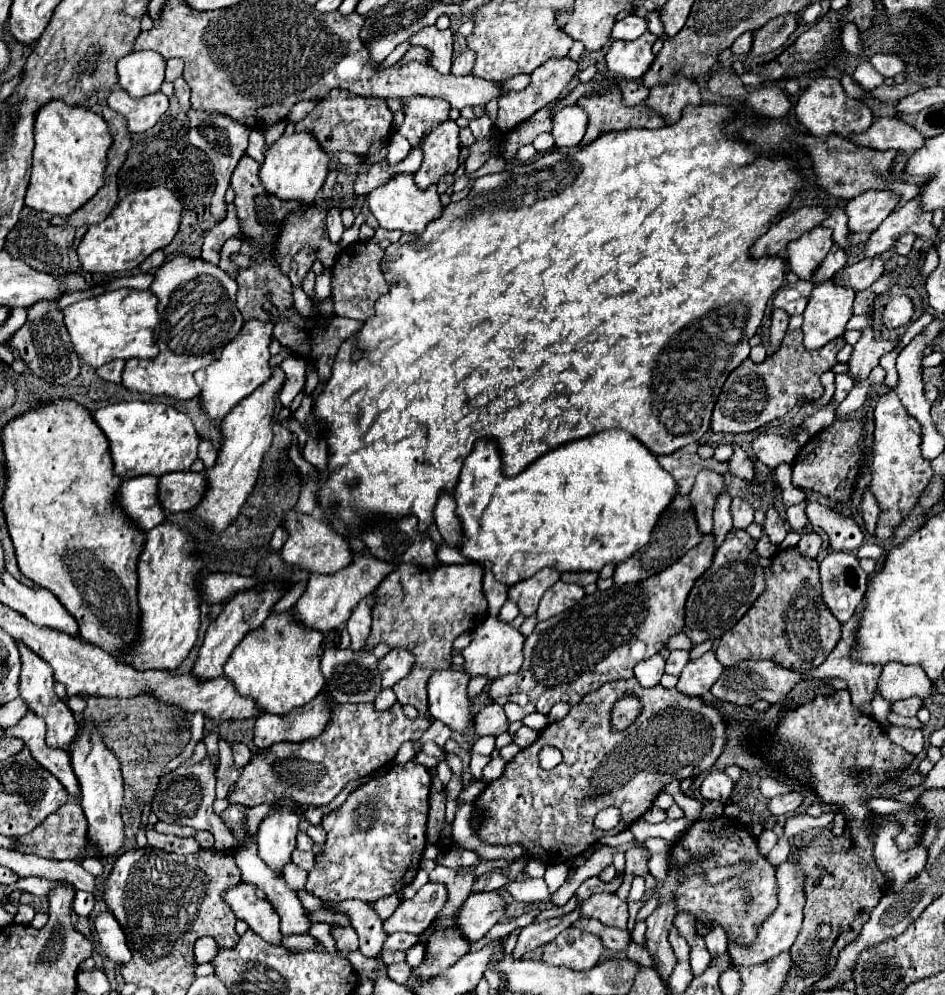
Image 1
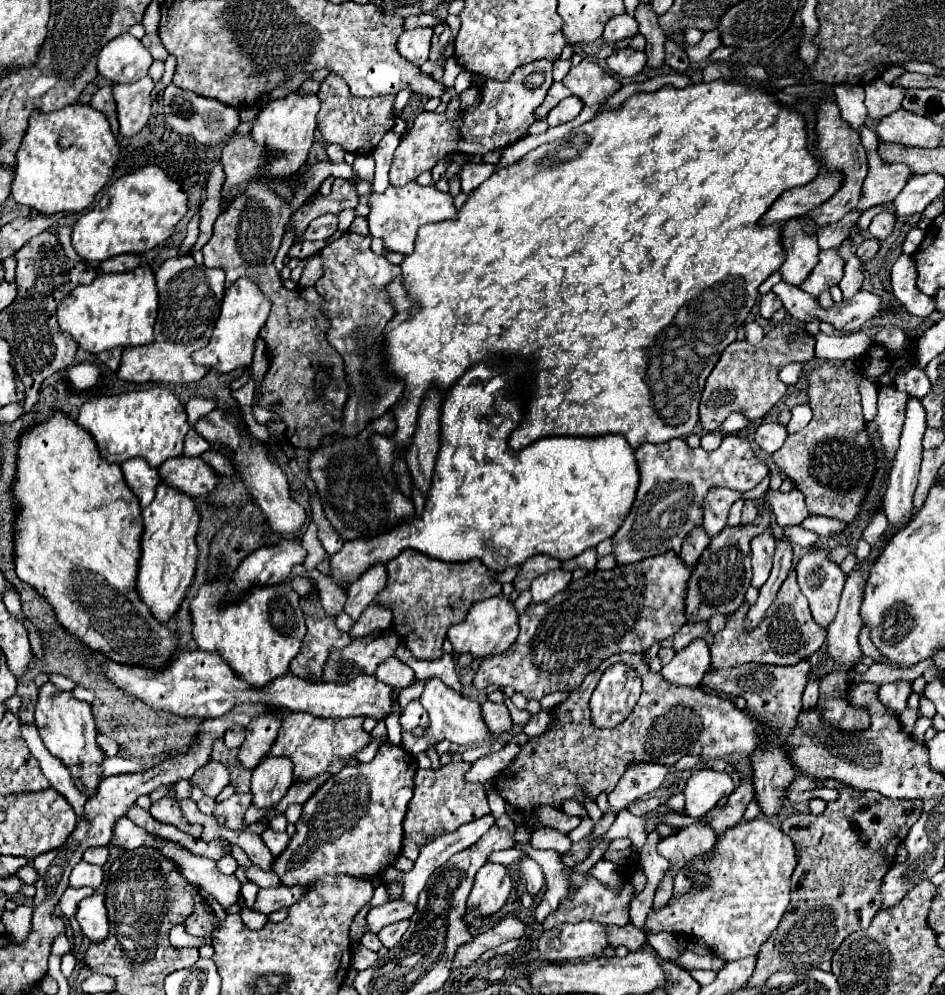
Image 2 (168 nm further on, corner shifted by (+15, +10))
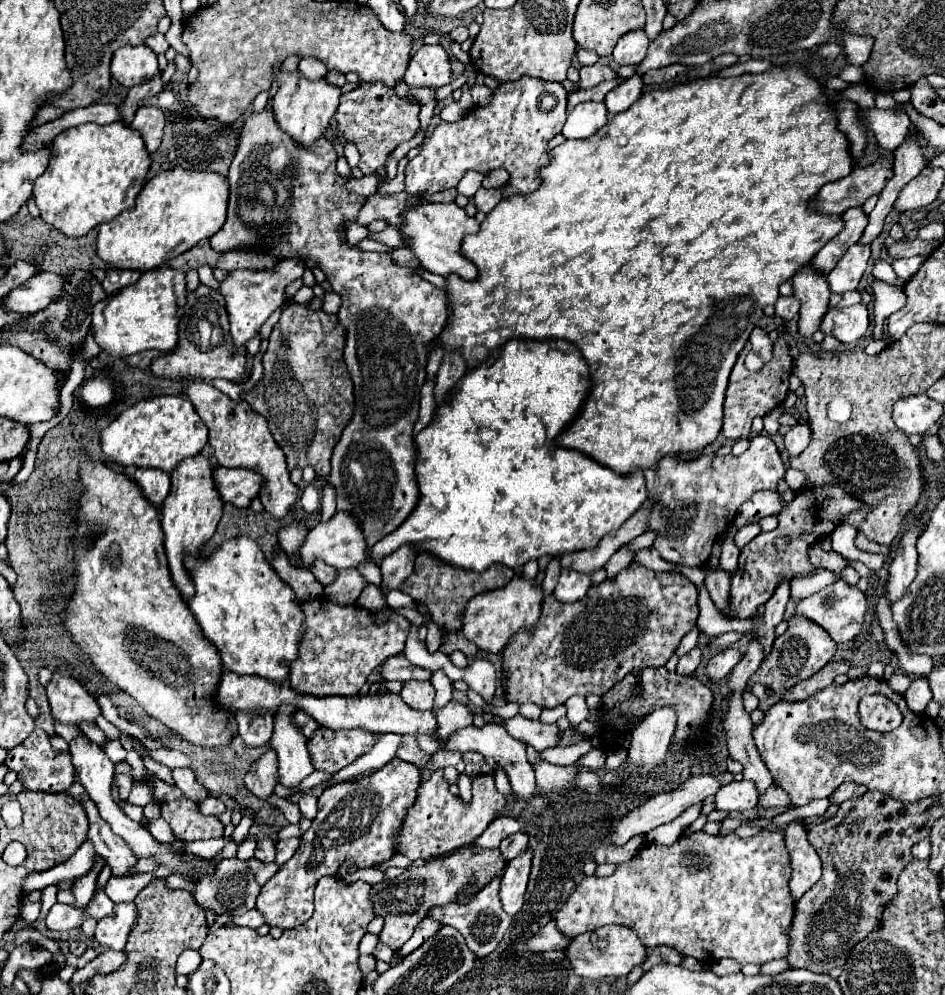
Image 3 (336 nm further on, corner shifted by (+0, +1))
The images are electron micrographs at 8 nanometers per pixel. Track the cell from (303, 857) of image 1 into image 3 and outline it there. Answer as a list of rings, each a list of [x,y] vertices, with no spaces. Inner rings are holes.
[[[299,839],[277,841],[277,859],[275,859],[275,861],[277,861],[279,865],[283,865],[285,861],[289,861],[289,859],[295,855],[297,847],[299,847]]]

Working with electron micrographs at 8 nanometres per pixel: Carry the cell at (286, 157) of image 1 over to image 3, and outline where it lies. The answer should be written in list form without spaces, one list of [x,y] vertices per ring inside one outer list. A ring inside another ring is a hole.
[[[301,71],[293,73],[281,73],[279,75],[279,89],[273,97],[273,109],[275,109],[275,119],[279,129],[287,131],[297,143],[301,145],[313,145],[329,127],[331,117],[335,115],[339,107],[339,97],[341,89],[327,83],[325,79],[305,79]]]

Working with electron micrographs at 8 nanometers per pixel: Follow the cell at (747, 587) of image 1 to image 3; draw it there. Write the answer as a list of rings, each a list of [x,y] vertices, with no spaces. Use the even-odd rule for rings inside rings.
[[[843,489],[799,491],[795,499],[783,507],[783,521],[787,523],[781,523],[781,513],[779,513],[777,529],[769,533],[759,533],[741,549],[739,571],[731,577],[731,609],[737,619],[755,617],[757,607],[765,605],[771,599],[771,593],[775,593],[783,577],[793,579],[797,575],[809,575],[811,571],[815,571],[815,565],[809,561],[809,547],[815,541],[829,537],[839,525],[831,521],[833,517],[837,517],[841,509],[841,497],[843,497],[843,517],[847,517],[847,513],[853,513],[853,509],[863,507],[861,501],[855,501],[855,497],[843,493]]]

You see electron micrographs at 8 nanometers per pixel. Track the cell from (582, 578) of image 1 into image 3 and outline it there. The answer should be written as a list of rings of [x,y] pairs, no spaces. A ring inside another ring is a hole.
[[[621,547],[617,553],[613,553],[613,557],[609,559],[609,563],[605,565],[605,571],[609,577],[615,577],[619,571],[623,571],[627,565],[631,565],[635,561],[635,551]]]

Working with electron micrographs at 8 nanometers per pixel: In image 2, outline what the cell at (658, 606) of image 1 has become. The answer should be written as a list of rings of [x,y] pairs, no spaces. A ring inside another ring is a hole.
[[[664,552],[662,556],[652,556],[636,564],[616,566],[612,570],[588,572],[582,580],[570,582],[566,590],[558,592],[548,602],[530,604],[520,616],[520,636],[516,642],[498,656],[488,656],[482,660],[474,686],[484,690],[488,684],[512,686],[516,692],[524,694],[528,700],[540,700],[546,694],[558,690],[572,690],[582,684],[584,676],[598,668],[602,660],[620,652],[644,652],[652,644],[662,642],[676,634],[686,622],[684,618],[684,596],[686,582],[690,576],[688,564],[680,562],[676,552]]]

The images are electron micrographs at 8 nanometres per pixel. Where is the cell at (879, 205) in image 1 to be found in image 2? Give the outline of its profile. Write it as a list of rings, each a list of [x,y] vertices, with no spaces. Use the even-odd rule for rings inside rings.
[[[866,124],[860,126],[862,144],[868,150],[868,174],[862,184],[862,196],[854,210],[864,212],[872,206],[880,206],[892,202],[898,192],[906,186],[908,178],[912,176],[910,168],[904,164],[884,164],[876,154],[878,136]]]

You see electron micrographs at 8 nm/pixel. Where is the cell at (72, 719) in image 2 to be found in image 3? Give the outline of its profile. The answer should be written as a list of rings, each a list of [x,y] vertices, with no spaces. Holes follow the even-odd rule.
[[[53,671],[53,679],[45,691],[53,719],[59,723],[75,725],[79,721],[95,721],[95,717],[101,715],[95,697],[77,679],[63,671]]]

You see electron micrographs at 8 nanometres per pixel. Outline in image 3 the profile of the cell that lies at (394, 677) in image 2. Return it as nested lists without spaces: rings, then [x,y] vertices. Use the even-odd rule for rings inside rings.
[[[407,681],[403,683],[401,697],[411,709],[427,711],[427,709],[433,709],[435,689],[427,681]]]

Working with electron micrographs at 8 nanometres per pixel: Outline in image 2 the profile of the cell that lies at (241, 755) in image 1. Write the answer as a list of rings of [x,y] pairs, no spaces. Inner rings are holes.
[[[232,726],[224,734],[224,742],[228,748],[238,748],[244,742],[244,728],[242,726]]]

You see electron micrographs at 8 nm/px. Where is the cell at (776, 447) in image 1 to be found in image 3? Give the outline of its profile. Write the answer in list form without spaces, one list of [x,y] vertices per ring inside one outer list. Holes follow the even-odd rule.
[[[797,423],[785,433],[785,447],[791,457],[799,455],[811,441],[811,429],[807,423]]]

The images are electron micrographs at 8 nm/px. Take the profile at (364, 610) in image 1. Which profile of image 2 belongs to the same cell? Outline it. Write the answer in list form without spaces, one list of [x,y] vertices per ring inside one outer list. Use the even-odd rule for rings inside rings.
[[[384,564],[372,566],[368,572],[364,572],[356,582],[348,588],[348,600],[344,606],[344,612],[356,622],[364,608],[374,600],[374,596],[384,588],[386,584],[386,568]]]

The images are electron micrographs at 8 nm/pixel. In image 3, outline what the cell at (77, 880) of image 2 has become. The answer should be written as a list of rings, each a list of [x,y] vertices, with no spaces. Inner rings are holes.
[[[159,866],[153,873],[143,873],[143,875],[133,875],[133,877],[111,877],[105,885],[105,893],[113,903],[131,903],[139,889],[143,889],[151,879],[165,879],[171,875],[164,866]]]

